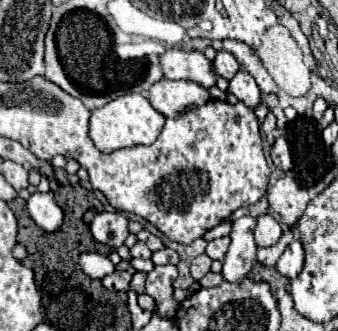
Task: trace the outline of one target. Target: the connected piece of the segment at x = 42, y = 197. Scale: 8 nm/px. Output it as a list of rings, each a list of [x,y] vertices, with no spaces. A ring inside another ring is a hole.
[[[53,191],[47,193],[33,193],[27,201],[27,209],[33,217],[33,221],[49,233],[55,233],[57,229],[61,229],[63,221],[65,221],[65,213],[61,211],[61,207],[55,201]]]

